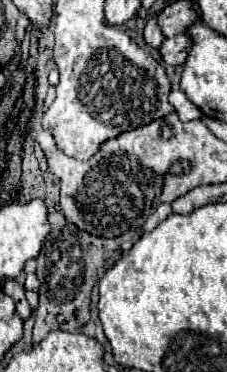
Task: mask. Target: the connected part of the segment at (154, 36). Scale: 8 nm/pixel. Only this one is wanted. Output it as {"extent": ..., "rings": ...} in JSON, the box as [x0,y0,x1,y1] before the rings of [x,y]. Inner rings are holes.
{"extent":[143,16,165,46],"rings":[[[155,16],[147,20],[145,30],[143,30],[143,40],[147,42],[147,46],[161,46],[161,42],[165,40],[163,34],[161,34],[161,30],[159,30],[159,26],[157,26]]]}

